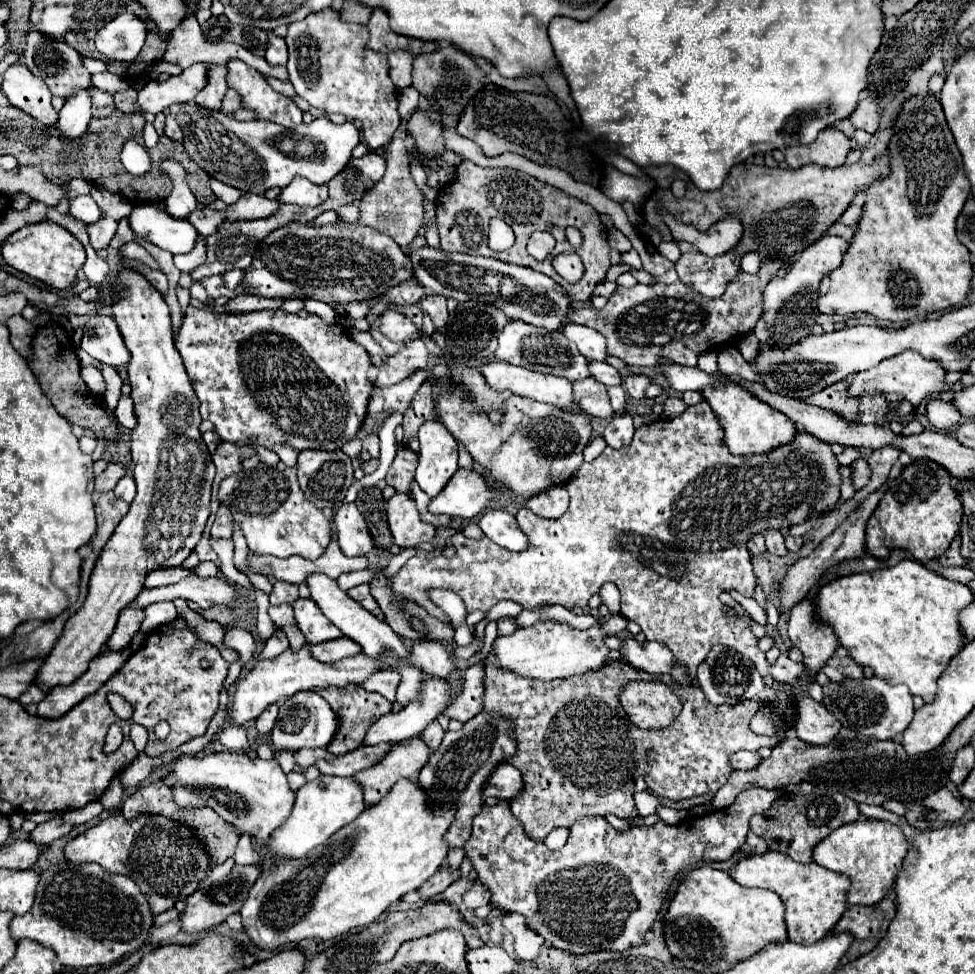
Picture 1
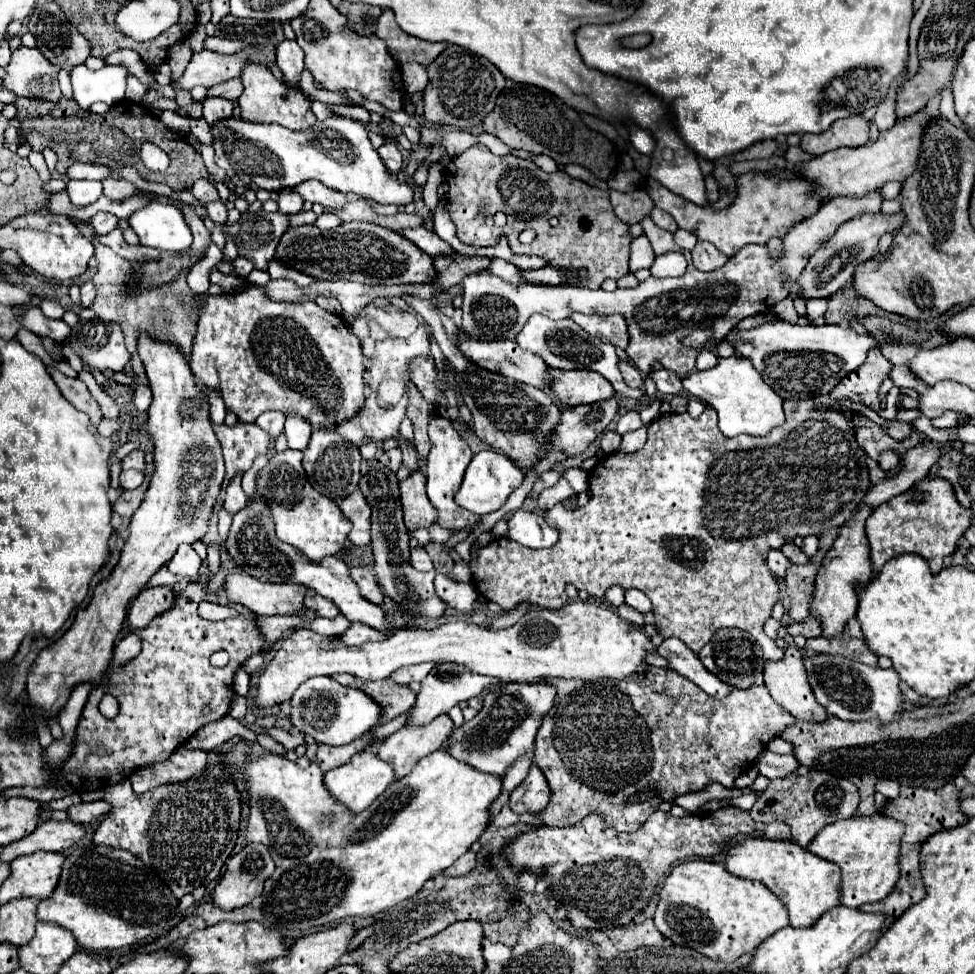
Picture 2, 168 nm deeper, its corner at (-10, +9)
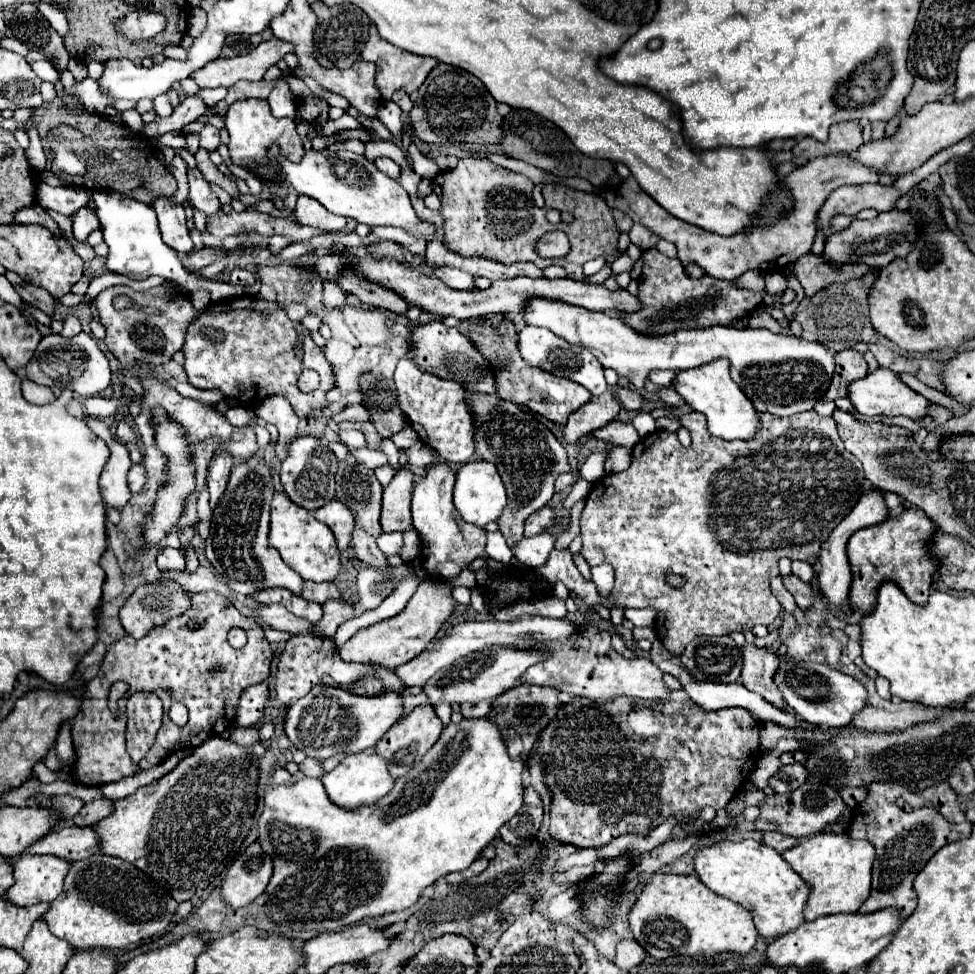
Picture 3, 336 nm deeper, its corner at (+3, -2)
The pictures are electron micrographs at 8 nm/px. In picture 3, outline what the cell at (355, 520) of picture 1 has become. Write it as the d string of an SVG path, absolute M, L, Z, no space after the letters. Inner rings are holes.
M332 500L332 502L328 502L328 506L314 510L314 516L316 516L316 520L330 526L330 530L336 536L338 550L346 550L350 546L352 530L354 530L354 516L340 500Z

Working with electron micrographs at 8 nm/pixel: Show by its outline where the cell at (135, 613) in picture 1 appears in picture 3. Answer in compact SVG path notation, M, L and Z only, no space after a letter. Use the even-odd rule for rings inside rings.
M150 582L144 586L138 586L136 592L126 600L126 604L120 608L120 622L124 626L124 630L134 636L134 638L142 638L146 636L152 628L166 624L172 616L180 616L184 614L188 608L192 606L188 592L184 592L180 588L180 584L176 582Z

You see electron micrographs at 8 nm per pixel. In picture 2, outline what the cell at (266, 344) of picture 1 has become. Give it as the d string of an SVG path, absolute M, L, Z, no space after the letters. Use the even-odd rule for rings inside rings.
M247 287L245 291L207 295L203 305L197 311L197 333L193 337L193 349L191 349L191 371L197 375L197 379L205 387L221 393L227 411L235 413L239 417L239 421L245 421L245 423L255 423L255 419L267 409L275 409L275 411L281 411L285 415L297 413L313 427L331 427L333 429L339 423L353 419L359 413L359 409L363 407L363 403L365 403L365 381L363 381L365 365L363 365L363 359L365 359L365 355L363 355L361 341L351 333L351 329L343 321L343 317L321 309L315 301L297 303L297 305L295 303L285 303L285 301L275 303L275 301L269 301L265 297L265 291L261 287Z

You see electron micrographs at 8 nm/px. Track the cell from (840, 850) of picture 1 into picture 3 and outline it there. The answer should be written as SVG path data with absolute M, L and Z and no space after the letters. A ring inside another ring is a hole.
M820 832L804 838L798 846L782 852L782 858L810 886L810 896L804 908L804 920L812 922L826 914L858 912L870 894L870 870L874 862L874 846L868 840L854 840L848 834Z

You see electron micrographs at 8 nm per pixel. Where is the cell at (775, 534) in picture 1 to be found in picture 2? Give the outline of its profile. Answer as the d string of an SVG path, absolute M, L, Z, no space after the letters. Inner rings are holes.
M793 541L785 543L785 545L781 547L781 551L783 551L783 555L785 555L789 561L793 561L793 563L807 563L807 555L805 555Z

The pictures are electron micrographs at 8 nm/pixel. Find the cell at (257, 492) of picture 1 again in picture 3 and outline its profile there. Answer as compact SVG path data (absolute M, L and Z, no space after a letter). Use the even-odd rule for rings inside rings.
M284 492L276 494L272 500L270 544L280 552L282 560L306 580L332 582L340 572L340 556L332 530L318 522L310 510L304 510L290 502L290 498Z

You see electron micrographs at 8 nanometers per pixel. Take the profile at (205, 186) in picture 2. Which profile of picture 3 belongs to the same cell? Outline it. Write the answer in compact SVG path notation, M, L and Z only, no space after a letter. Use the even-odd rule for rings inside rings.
M188 168L188 182L190 182L190 200L192 204L202 210L204 214L212 216L220 208L220 200L210 188L210 182L200 174L198 168Z

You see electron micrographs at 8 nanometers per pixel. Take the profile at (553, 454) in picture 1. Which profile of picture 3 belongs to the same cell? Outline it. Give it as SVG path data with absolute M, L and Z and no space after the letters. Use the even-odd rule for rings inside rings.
M604 392L600 396L592 396L588 404L584 404L580 410L572 412L568 418L568 424L564 426L564 438L568 444L578 442L588 432L606 426L616 418L620 412L620 402L612 392Z

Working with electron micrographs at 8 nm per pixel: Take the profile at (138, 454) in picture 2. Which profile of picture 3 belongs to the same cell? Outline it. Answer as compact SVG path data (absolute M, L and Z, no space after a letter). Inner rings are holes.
M134 464L128 472L128 484L130 484L130 490L132 494L138 494L142 488L144 488L144 482L146 482L146 470L142 464Z

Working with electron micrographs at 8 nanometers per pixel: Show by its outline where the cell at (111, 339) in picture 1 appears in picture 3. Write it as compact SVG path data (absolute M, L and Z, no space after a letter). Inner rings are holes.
M80 332L74 338L64 338L60 334L48 334L40 340L32 360L26 366L26 378L42 384L42 386L60 386L70 388L72 392L80 394L82 398L96 396L110 384L110 366L104 352L98 348L96 340L86 332Z

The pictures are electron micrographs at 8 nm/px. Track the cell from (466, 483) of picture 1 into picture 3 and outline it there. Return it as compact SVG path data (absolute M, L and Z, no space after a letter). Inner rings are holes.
M470 460L456 472L456 486L454 486L454 506L462 514L466 522L472 522L480 528L486 528L488 522L496 520L506 506L506 488L502 478L488 460Z

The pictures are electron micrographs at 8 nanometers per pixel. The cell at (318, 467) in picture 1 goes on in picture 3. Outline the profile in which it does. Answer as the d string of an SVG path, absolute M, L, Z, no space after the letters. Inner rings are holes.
M302 436L302 438L294 438L290 442L288 456L286 456L286 460L282 462L282 468L280 468L280 482L282 482L286 496L294 504L298 504L306 510L318 510L326 502L334 500L336 468L338 468L338 460L324 440L312 438L312 436Z

